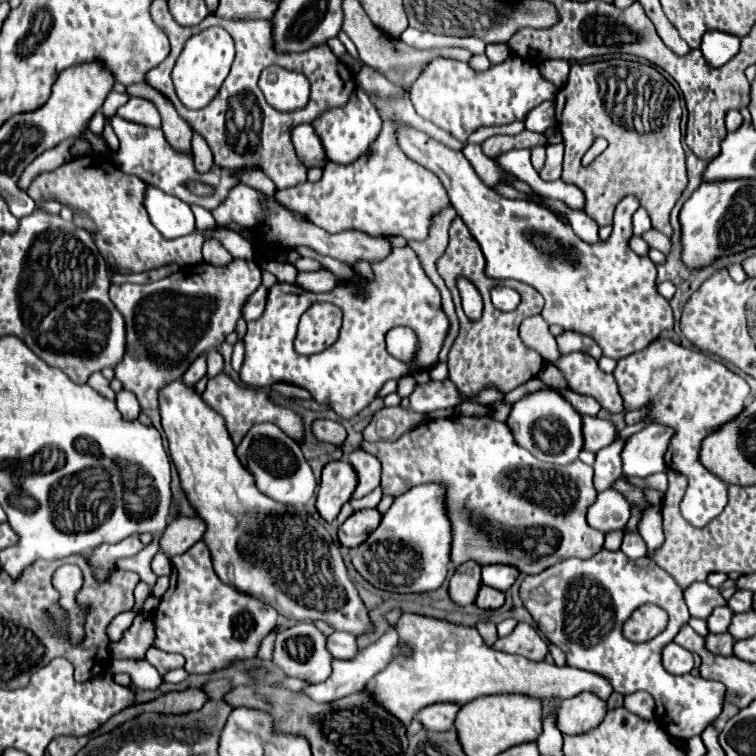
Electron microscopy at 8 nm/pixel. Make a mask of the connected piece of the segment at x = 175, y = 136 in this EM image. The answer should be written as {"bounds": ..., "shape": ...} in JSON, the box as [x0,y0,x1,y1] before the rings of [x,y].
{"bounds":[128,83,192,149],"shape":[[[136,83],[128,87],[130,95],[138,95],[138,97],[146,97],[148,101],[152,101],[156,105],[156,109],[162,115],[162,129],[166,139],[180,149],[190,149],[190,139],[192,139],[192,131],[190,125],[176,113],[174,105],[170,103],[170,99],[166,99],[160,91],[156,91],[154,87],[150,87],[148,83]]]}

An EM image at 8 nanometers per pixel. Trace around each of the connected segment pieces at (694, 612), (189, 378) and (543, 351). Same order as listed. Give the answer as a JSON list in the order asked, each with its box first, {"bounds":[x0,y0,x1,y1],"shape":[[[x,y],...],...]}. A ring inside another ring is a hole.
[{"bounds":[684,583,726,619],"shape":[[[692,583],[692,587],[688,587],[684,591],[684,597],[686,597],[686,605],[690,609],[690,615],[698,617],[698,619],[708,619],[708,615],[714,607],[726,605],[720,591],[710,587],[708,583]]]},{"bounds":[184,355,206,385],"shape":[[[200,355],[184,373],[184,383],[188,385],[196,385],[198,379],[202,379],[206,375],[206,355]]]},{"bounds":[519,314,561,364],"shape":[[[540,314],[524,319],[519,327],[519,335],[522,341],[537,351],[546,363],[555,364],[561,358],[556,339]]]}]

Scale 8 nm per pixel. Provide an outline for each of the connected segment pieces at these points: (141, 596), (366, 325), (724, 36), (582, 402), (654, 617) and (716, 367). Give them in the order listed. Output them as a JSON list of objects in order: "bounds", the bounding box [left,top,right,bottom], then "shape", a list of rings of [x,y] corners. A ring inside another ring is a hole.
[{"bounds":[134,581,149,613],"shape":[[[140,581],[134,590],[134,597],[135,597],[135,605],[134,611],[138,611],[138,613],[142,613],[142,603],[144,603],[144,599],[147,598],[149,595],[149,586]]]},{"bounds":[240,247,448,419],"shape":[[[394,247],[392,253],[378,265],[372,265],[376,279],[366,285],[366,297],[354,297],[352,285],[340,283],[340,287],[328,293],[310,293],[298,285],[276,283],[266,301],[262,319],[250,321],[244,335],[246,359],[240,369],[240,379],[252,387],[270,387],[274,383],[298,385],[322,403],[330,405],[342,419],[354,417],[362,411],[390,379],[400,379],[412,371],[412,365],[394,359],[386,351],[384,337],[392,327],[410,327],[416,331],[420,351],[416,365],[432,367],[438,361],[438,351],[448,333],[448,317],[440,307],[440,291],[422,271],[416,253],[410,247]],[[320,301],[336,303],[342,313],[340,339],[326,351],[304,357],[296,355],[292,343],[296,337],[298,321],[302,313]]]},{"bounds":[702,31,740,67],"shape":[[[706,31],[702,37],[702,53],[708,65],[722,67],[740,51],[740,37],[722,31]]]},{"bounds":[558,390,602,415],"shape":[[[559,390],[558,392],[564,395],[582,415],[598,415],[598,411],[602,409],[600,403],[598,403],[594,397],[580,395],[580,393],[574,393],[572,390]]]},{"bounds":[624,605,668,641],"shape":[[[643,605],[638,607],[632,617],[624,623],[628,639],[630,641],[644,641],[656,637],[668,623],[668,615],[664,609],[658,609],[656,605]]]},{"bounds":[614,339,750,527],"shape":[[[656,339],[646,349],[620,359],[614,379],[626,411],[652,403],[650,417],[676,431],[666,453],[666,465],[690,479],[680,503],[681,514],[694,527],[708,525],[728,503],[728,483],[700,463],[700,445],[712,431],[744,411],[744,399],[750,393],[748,383],[720,361],[712,361],[704,353],[676,345],[670,339]]]}]

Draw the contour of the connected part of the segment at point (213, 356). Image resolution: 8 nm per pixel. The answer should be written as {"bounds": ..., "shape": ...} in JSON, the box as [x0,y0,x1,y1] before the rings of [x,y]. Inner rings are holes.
{"bounds":[208,349,224,377],"shape":[[[216,349],[208,351],[208,377],[216,377],[218,373],[222,373],[222,369],[224,369],[224,357]]]}

